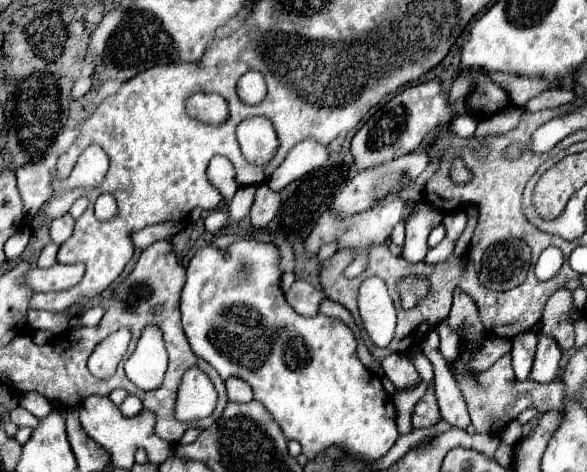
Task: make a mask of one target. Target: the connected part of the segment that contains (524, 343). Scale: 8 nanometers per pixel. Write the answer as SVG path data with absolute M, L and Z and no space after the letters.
M533 331L519 333L517 337L511 339L511 343L513 343L511 355L513 355L515 376L519 381L525 381L529 378L533 366L533 355L535 355L535 347L537 347L537 333L533 333Z

